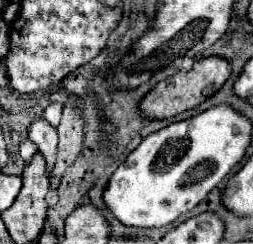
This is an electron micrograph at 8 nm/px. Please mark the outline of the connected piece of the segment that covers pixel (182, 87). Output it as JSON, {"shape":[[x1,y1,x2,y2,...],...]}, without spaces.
{"shape":[[217,56,195,60,195,64,193,64,191,70,179,70,173,76,169,76,167,80,155,84,145,94,145,98,141,100,139,112,147,120,173,118,175,114,181,114,185,110,191,110,191,108,203,104,203,100,207,100,209,96,213,96,221,88,221,84,225,84,225,80,229,78,229,74,231,74,231,68,229,68,229,62,227,60,221,60]]}

